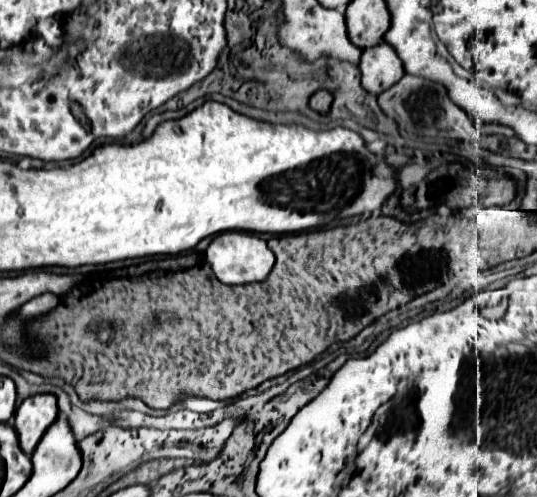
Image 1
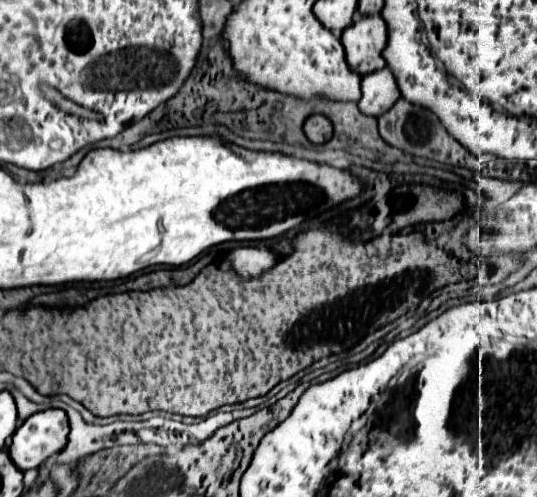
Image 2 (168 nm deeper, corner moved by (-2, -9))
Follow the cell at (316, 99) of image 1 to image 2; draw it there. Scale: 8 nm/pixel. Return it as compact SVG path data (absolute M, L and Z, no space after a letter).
M311 115L311 117L307 117L303 129L305 129L305 135L313 143L325 143L333 135L333 123L325 115Z

